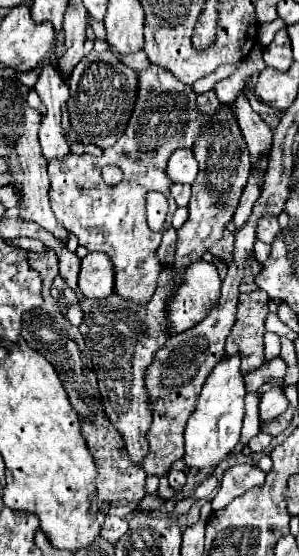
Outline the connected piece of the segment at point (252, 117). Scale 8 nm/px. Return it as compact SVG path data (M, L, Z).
M245 93L237 95L237 99L233 103L233 111L235 111L235 117L237 117L239 129L245 137L245 141L247 141L247 147L251 151L251 163L255 163L257 157L271 147L271 141L273 141L271 129L261 119L261 115L251 109Z

